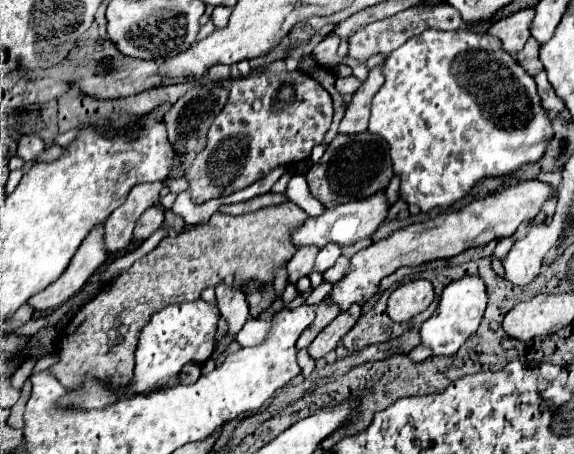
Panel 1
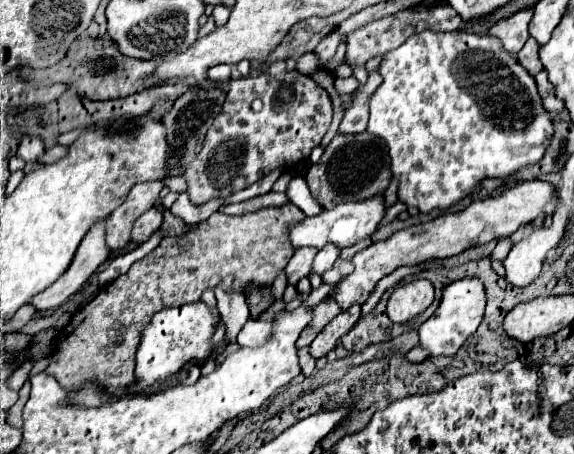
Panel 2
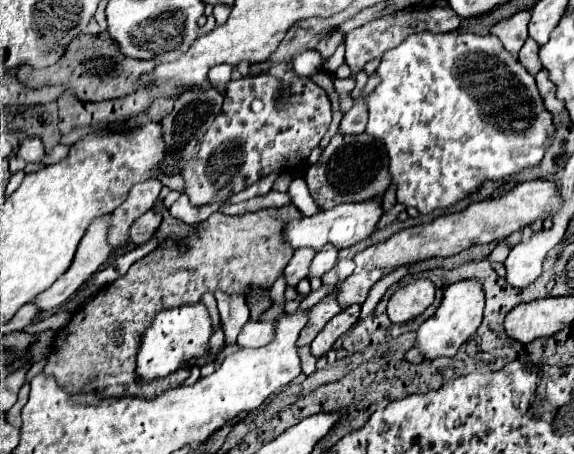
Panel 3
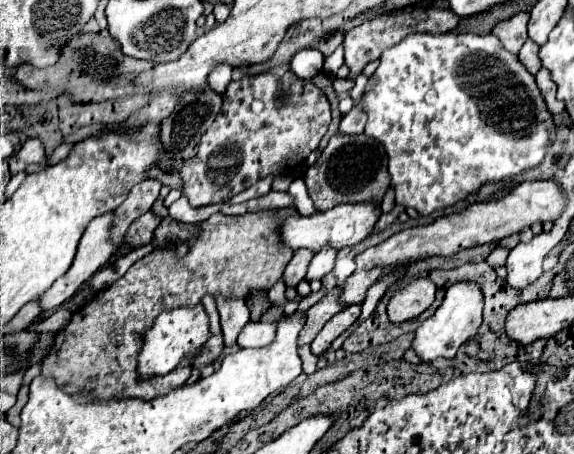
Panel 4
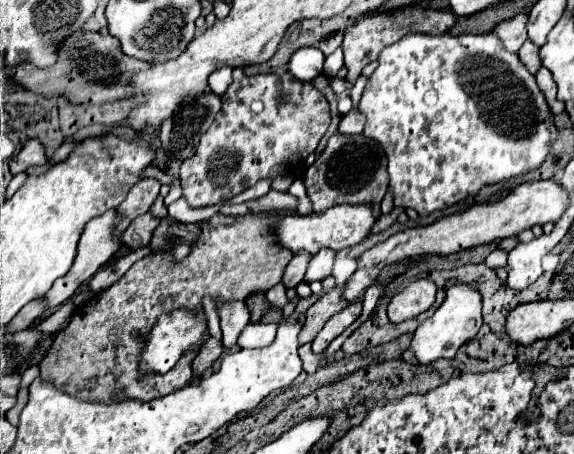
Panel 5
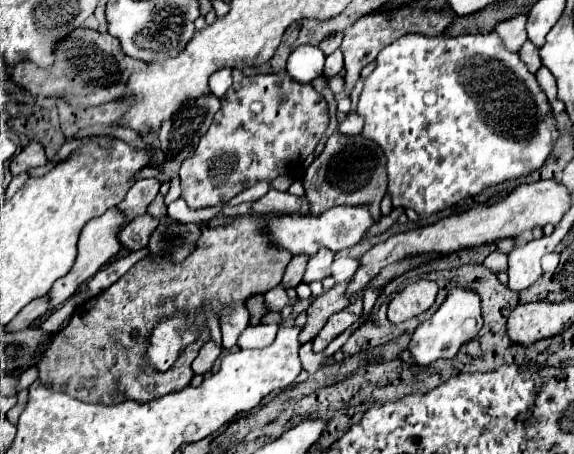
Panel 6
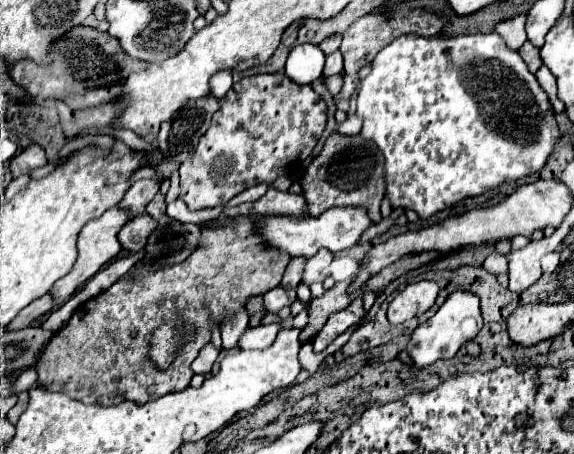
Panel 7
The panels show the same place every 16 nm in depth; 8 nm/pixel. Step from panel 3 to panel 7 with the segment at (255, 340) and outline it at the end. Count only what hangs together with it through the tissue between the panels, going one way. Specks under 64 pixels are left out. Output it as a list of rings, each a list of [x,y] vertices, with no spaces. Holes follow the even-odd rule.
[[[268,324],[268,326],[256,326],[256,328],[248,328],[244,332],[244,336],[240,338],[238,346],[242,350],[264,350],[268,346],[272,346],[272,342],[276,340],[276,334],[280,330],[282,324]]]

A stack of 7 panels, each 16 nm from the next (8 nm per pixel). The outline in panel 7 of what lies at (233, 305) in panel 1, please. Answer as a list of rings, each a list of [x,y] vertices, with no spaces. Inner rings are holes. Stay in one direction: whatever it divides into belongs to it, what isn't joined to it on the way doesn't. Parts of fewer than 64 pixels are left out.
[[[240,310],[236,316],[232,316],[232,320],[224,320],[224,324],[222,324],[222,346],[224,346],[224,350],[236,348],[240,336],[246,332],[246,328],[248,328],[246,310]]]

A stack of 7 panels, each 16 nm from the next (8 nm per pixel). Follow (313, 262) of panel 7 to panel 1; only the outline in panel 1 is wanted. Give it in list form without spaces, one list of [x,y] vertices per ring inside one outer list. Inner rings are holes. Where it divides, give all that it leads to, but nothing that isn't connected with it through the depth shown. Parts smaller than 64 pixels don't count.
[[[326,244],[320,252],[318,252],[318,256],[316,256],[316,260],[314,260],[314,270],[316,272],[320,272],[320,274],[324,274],[328,268],[332,268],[334,266],[334,262],[338,260],[338,256],[340,256],[340,246],[336,246],[336,244]]]

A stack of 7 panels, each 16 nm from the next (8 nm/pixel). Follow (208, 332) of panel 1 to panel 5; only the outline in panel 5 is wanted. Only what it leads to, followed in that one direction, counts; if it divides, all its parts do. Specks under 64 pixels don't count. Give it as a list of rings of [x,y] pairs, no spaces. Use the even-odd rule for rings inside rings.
[[[176,310],[172,316],[160,316],[150,330],[140,368],[152,372],[168,372],[178,358],[204,338],[206,320],[200,312]]]

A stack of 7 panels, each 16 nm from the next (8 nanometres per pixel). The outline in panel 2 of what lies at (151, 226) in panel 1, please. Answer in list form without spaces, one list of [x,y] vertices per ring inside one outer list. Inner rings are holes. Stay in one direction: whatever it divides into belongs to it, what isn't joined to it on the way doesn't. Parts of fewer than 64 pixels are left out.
[[[150,208],[148,212],[144,212],[132,226],[132,236],[130,242],[134,244],[144,244],[162,224],[162,214],[156,208]]]

